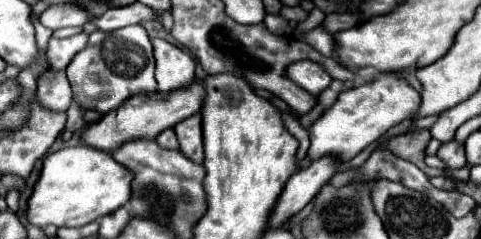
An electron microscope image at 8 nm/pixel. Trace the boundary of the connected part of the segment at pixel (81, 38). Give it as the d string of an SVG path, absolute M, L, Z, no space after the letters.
M85 32L71 36L71 38L65 38L65 40L51 38L47 54L45 54L51 68L55 68L55 70L67 68L67 64L73 60L73 56L87 46L87 38L89 38L89 34L85 34Z

